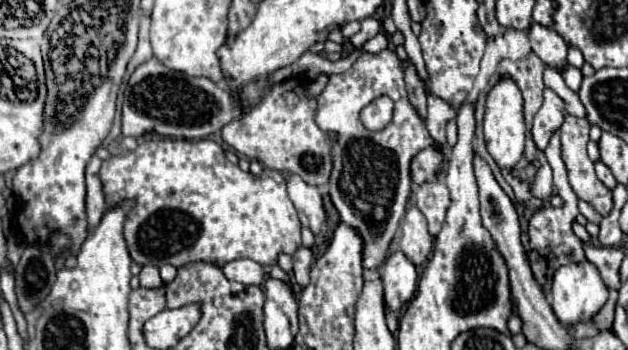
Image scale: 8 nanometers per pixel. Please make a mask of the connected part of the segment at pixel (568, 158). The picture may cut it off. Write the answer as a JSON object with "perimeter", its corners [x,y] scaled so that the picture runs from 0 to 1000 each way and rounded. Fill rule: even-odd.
{"perimeter":[[[901,329],[892,363],[895,380],[895,454],[904,483],[904,517],[920,569],[939,580],[959,620],[975,597],[975,551],[952,517],[946,466],[933,443],[939,351],[914,329]]]}

